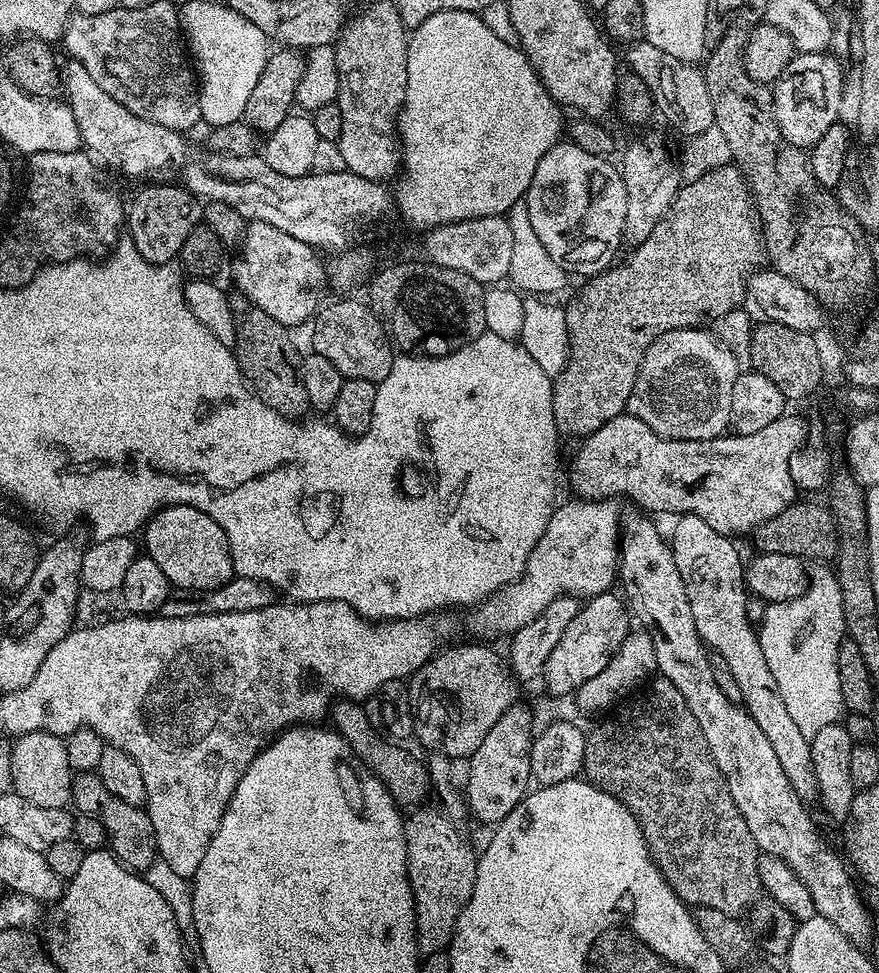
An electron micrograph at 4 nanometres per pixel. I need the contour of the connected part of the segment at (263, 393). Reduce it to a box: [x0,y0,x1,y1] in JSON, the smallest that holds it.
[231,295,310,418]

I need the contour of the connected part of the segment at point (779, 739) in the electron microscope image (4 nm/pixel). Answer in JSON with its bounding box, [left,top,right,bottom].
[670,515,818,801]

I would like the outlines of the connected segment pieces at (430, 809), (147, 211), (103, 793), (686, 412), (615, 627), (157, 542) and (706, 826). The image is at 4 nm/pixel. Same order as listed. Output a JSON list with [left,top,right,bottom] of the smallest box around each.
[[404,754,478,954],[126,182,202,264],[71,772,157,870],[626,326,738,440],[542,590,630,697],[143,504,234,591],[582,678,762,917]]

